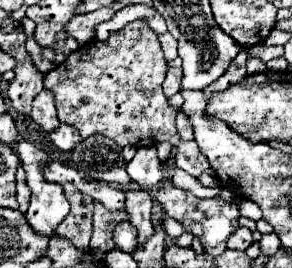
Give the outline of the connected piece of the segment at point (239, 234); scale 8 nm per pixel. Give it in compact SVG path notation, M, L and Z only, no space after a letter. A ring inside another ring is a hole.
M237 228L227 242L227 248L235 248L235 250L247 250L251 246L253 238L251 238L251 230L249 228Z

